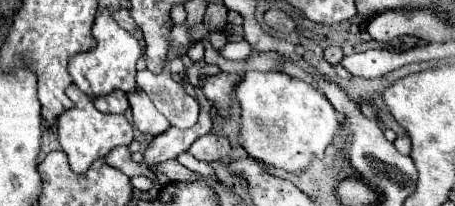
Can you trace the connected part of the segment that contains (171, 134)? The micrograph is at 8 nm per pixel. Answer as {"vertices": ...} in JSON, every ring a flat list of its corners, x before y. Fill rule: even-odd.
{"vertices":[[204,76,199,77,199,82,195,88,196,98,198,102,208,102,206,107,200,109,200,117,198,117,198,123,190,129,176,129,176,127,170,127,168,131,164,131,162,135,156,135,150,145,146,147,144,151,144,163,164,163,168,159,176,159,178,155,182,155,184,151,188,151,188,147,202,135,210,133,212,129,212,119,208,115,210,111,211,103,206,99,202,91,202,81]]}

